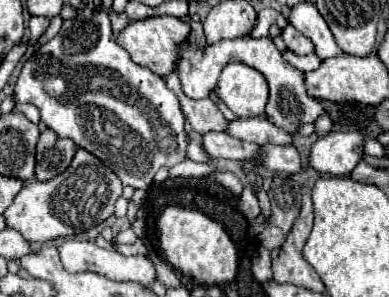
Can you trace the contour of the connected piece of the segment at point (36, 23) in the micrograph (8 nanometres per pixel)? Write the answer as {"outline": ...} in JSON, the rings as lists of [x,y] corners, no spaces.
{"outline":[[[30,17],[30,31],[32,31],[30,41],[36,41],[36,39],[44,33],[44,29],[46,29],[48,25],[50,25],[50,21],[44,19],[44,17]]]}

